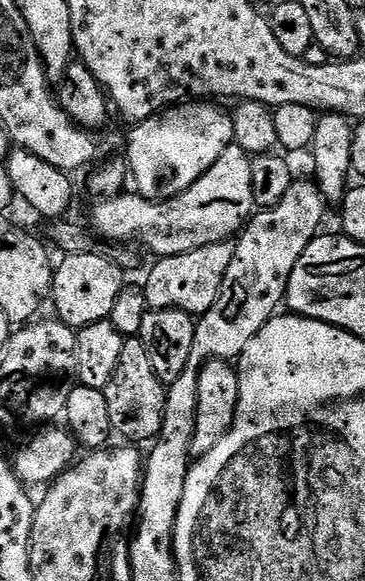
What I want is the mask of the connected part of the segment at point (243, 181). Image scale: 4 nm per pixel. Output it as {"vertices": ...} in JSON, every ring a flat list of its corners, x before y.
{"vertices":[[237,144,226,146,224,152,220,152,220,160,216,160,216,164,212,164,212,168,208,168,208,172,204,172,204,176,200,176,192,188,180,192,175,198,151,200,137,192,123,192,95,201,94,226,99,231,94,230,103,239,122,242,118,244,139,242,158,258,187,254,208,244,233,239,256,210,251,157]]}

